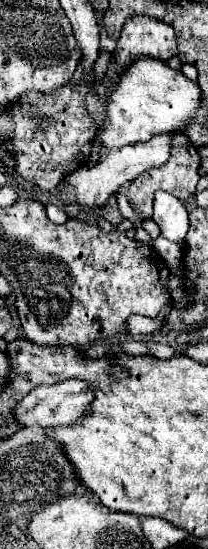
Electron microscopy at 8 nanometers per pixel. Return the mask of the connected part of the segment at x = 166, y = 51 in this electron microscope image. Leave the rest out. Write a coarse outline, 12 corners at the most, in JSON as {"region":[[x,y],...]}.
{"region":[[149,17],[125,23],[115,47],[123,71],[139,55],[177,55],[173,27]]}

